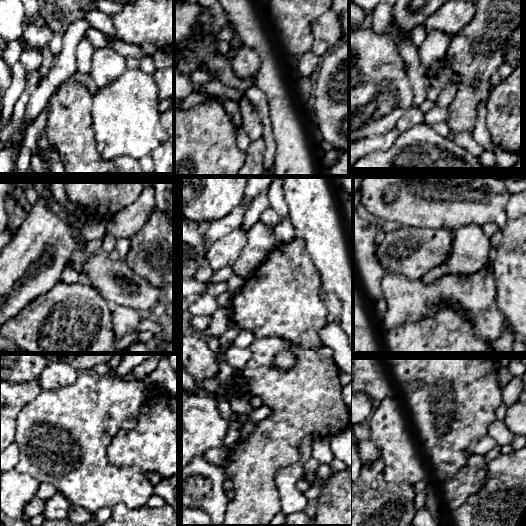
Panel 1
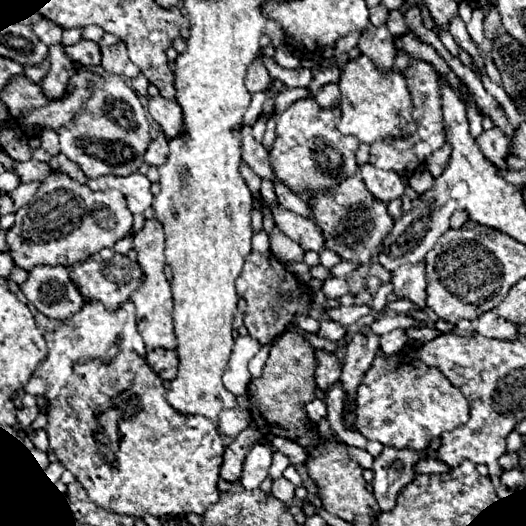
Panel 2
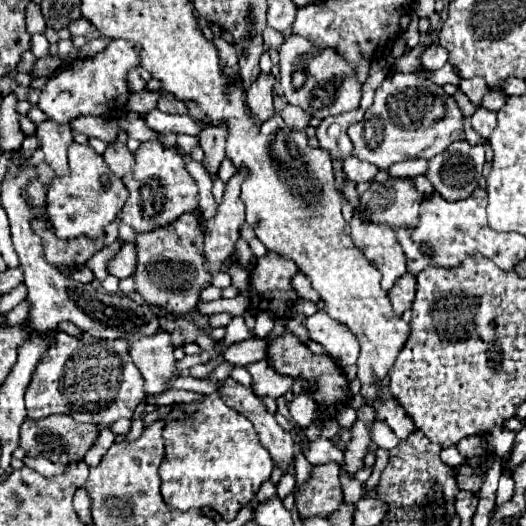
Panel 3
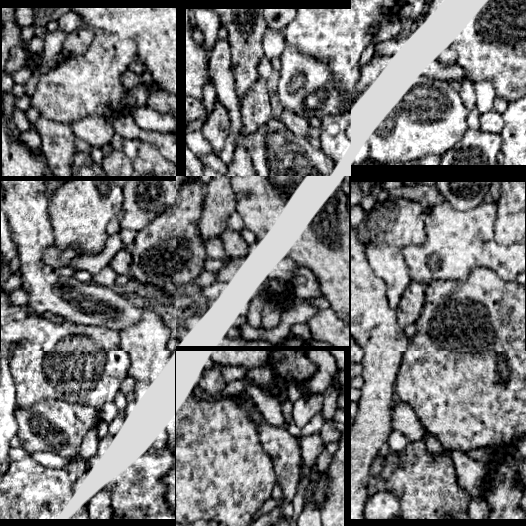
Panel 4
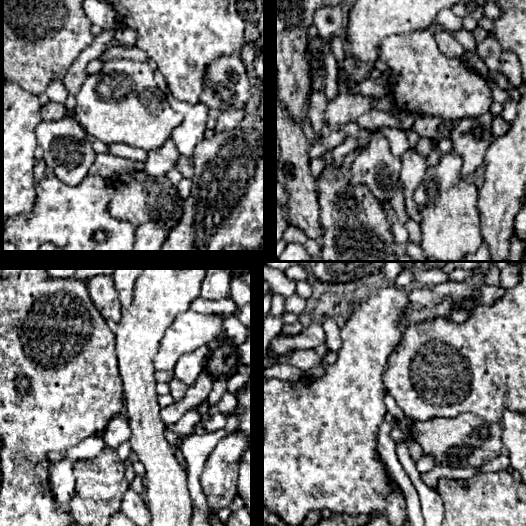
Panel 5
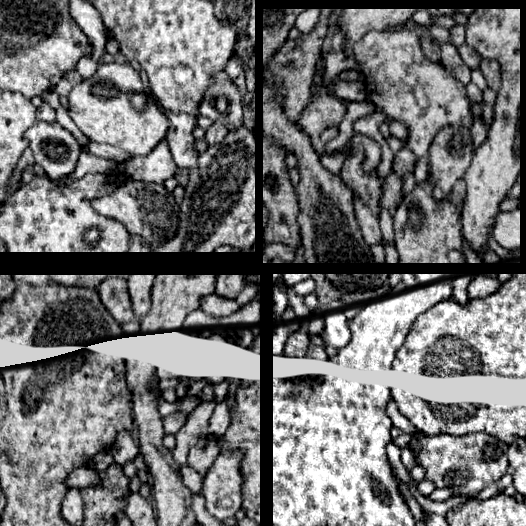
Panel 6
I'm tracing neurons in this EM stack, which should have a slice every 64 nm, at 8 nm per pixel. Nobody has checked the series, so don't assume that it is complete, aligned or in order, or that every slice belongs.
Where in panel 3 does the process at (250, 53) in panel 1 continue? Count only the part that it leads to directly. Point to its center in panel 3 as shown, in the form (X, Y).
(167, 103)

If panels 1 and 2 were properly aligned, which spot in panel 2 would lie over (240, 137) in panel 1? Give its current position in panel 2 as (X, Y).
(271, 141)

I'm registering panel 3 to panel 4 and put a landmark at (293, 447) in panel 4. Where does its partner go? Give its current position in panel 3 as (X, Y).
(293, 442)

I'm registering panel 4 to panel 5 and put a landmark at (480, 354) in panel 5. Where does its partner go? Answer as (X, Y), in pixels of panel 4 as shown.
(32, 348)

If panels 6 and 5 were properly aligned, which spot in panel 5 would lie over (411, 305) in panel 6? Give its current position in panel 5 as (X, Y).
(404, 310)

